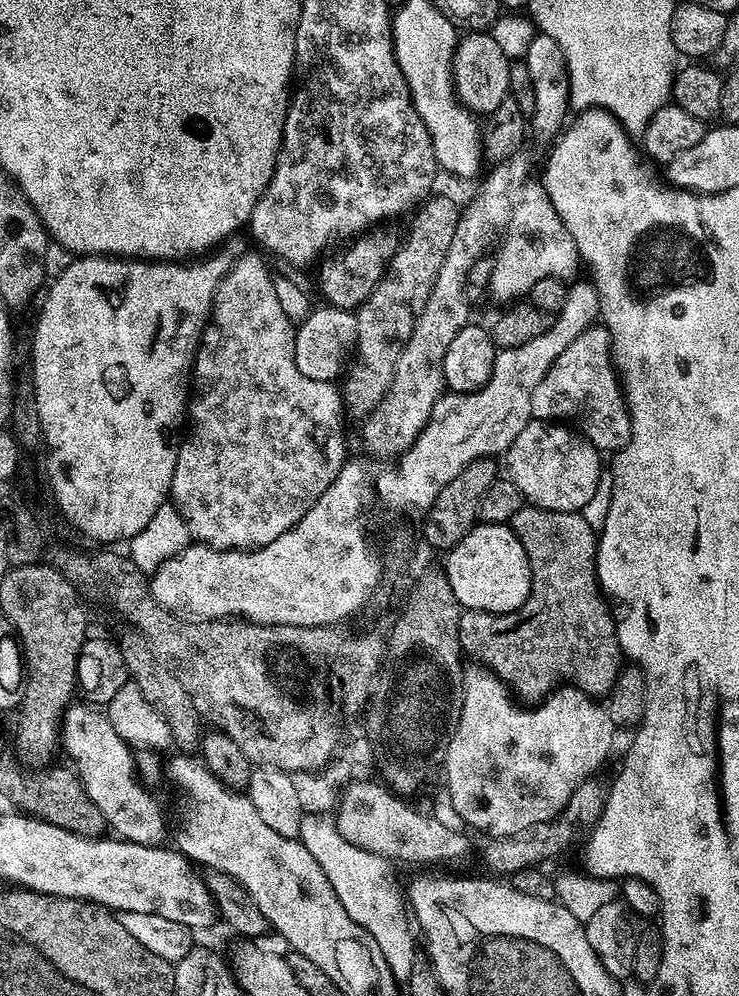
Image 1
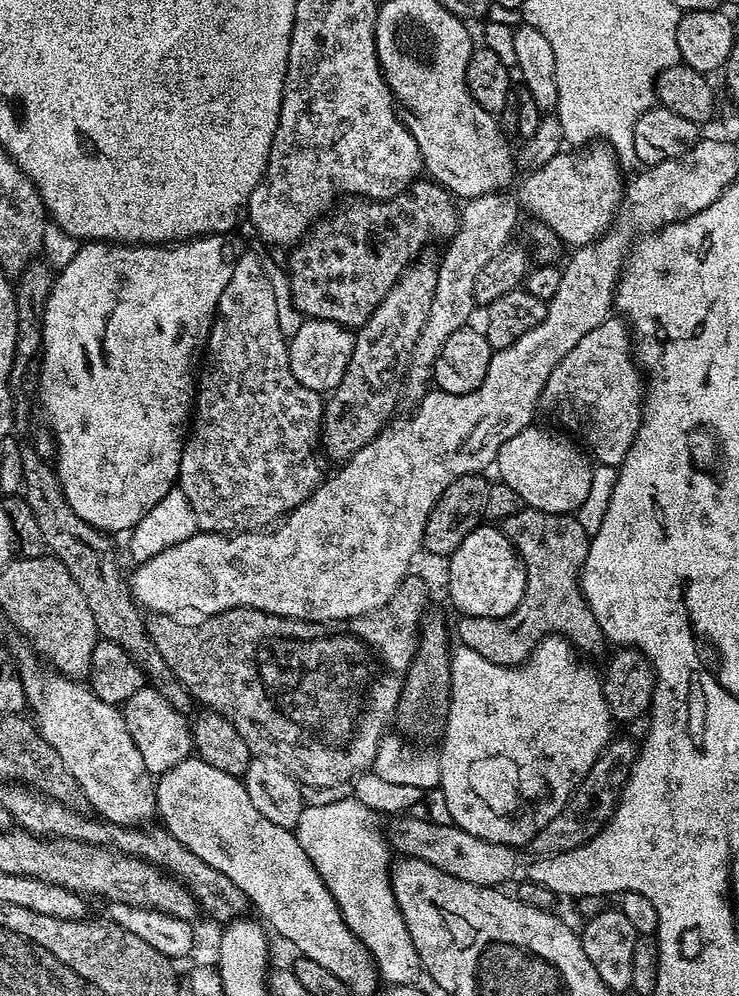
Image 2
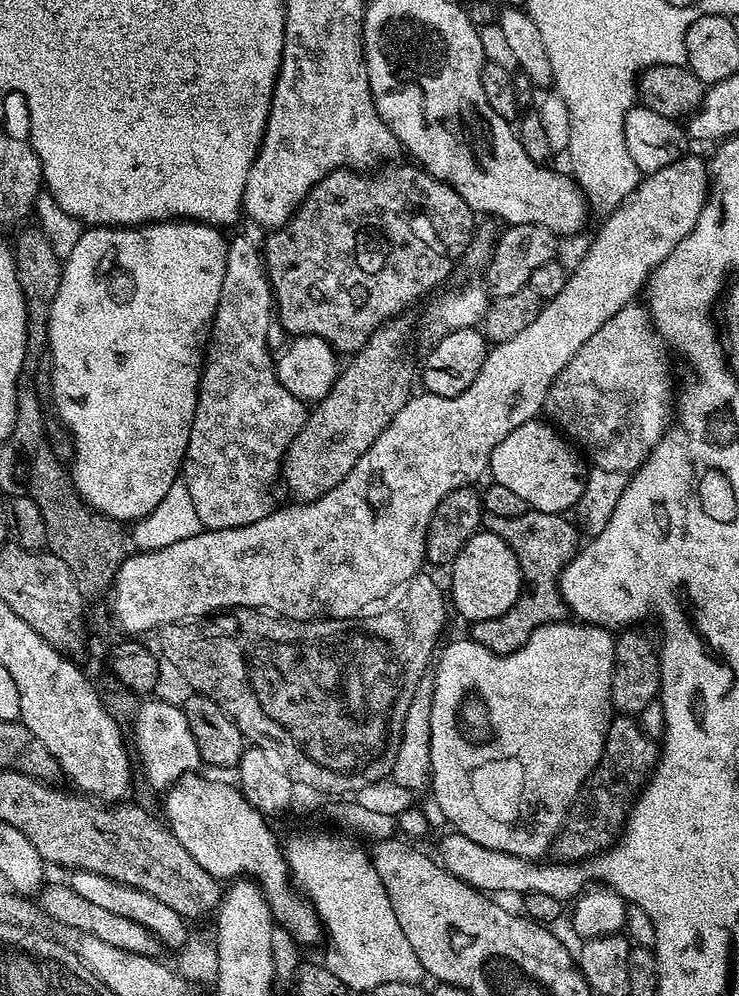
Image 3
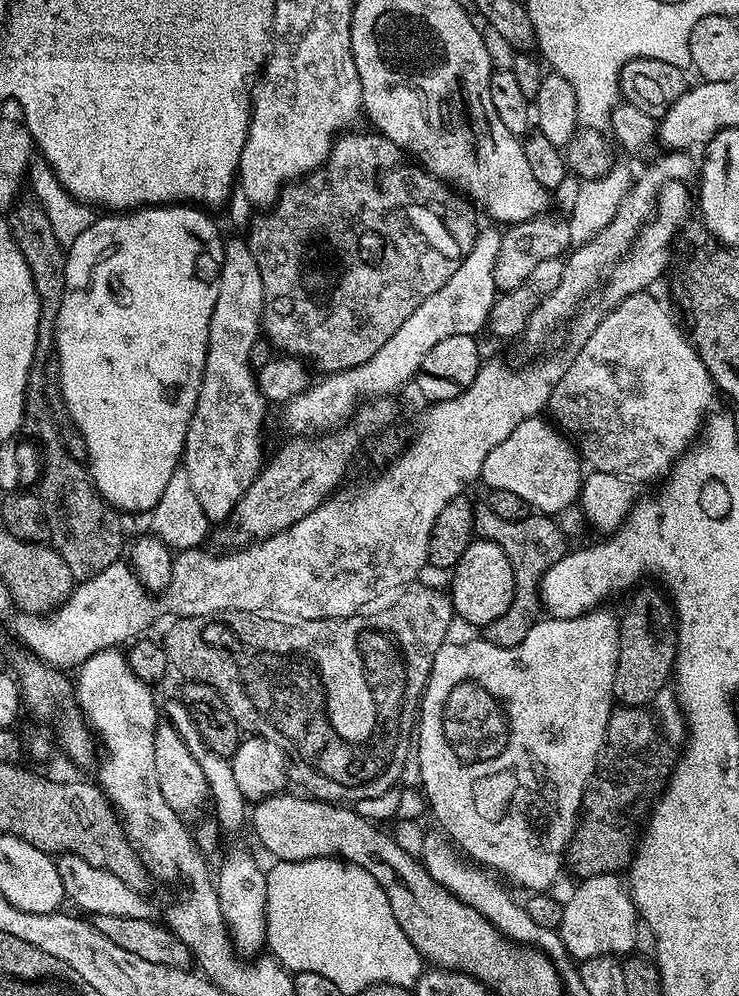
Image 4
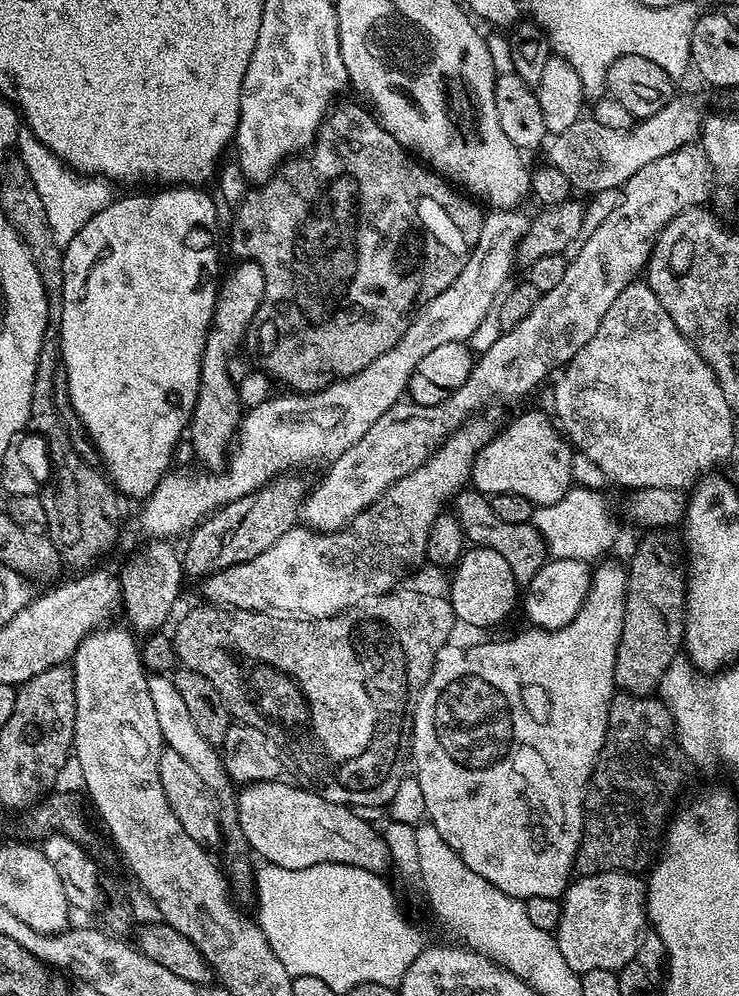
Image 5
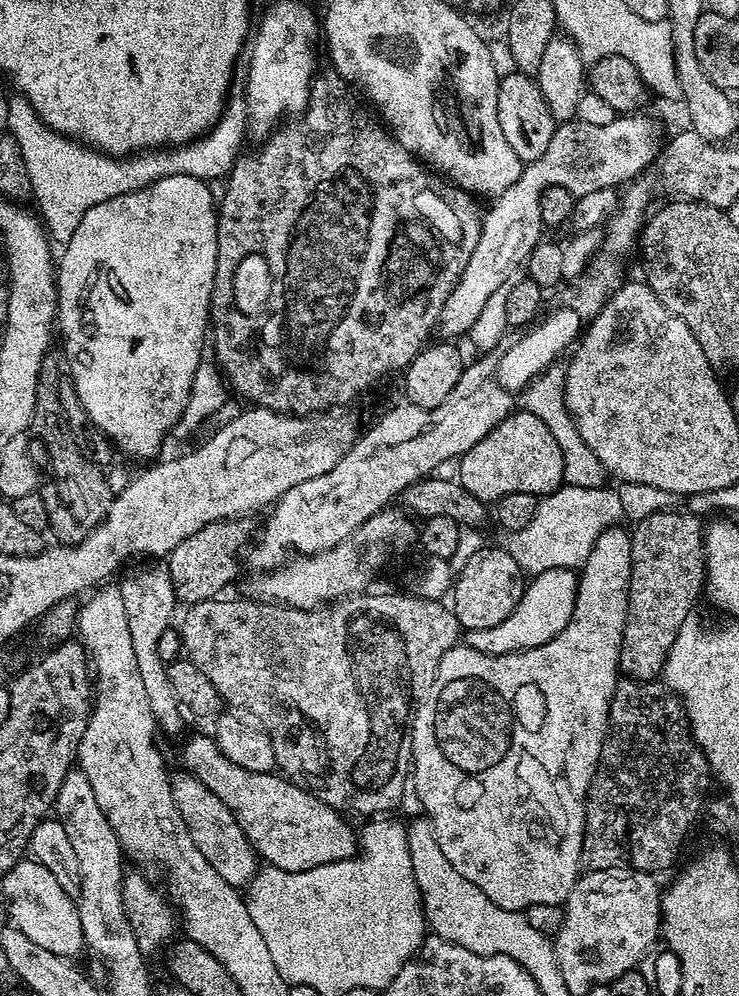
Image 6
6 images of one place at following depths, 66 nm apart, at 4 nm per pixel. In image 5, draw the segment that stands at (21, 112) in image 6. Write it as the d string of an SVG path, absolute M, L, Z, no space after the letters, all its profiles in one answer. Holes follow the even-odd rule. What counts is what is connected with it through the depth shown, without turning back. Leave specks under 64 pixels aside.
M27 130L17 131L14 148L19 160L29 171L30 181L34 182L34 187L42 198L50 232L60 249L74 242L74 234L78 234L78 230L82 230L82 226L86 226L86 222L90 222L90 218L94 218L98 210L106 210L106 206L112 204L113 185L109 181L100 176L85 176L63 164L34 133Z

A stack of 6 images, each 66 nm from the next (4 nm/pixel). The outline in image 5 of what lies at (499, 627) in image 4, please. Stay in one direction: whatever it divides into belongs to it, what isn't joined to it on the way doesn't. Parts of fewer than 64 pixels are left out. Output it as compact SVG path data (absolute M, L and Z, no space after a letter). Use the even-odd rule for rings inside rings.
M471 486L461 488L451 501L450 508L456 521L462 526L465 541L477 548L498 550L498 554L502 554L502 558L506 558L510 570L514 570L517 585L528 585L534 578L534 574L538 574L540 567L549 559L548 545L532 522L527 524L502 522L502 518L498 518L498 514L494 514L491 499L478 489Z

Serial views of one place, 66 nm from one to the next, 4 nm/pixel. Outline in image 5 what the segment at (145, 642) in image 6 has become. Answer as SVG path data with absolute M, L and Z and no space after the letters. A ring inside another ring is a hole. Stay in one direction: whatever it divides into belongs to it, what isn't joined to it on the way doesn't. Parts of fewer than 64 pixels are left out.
M149 539L118 571L120 581L120 594L125 611L128 610L127 623L137 633L156 634L168 620L176 599L180 596L180 587L186 581L186 573L179 551L171 548L167 539ZM149 675L148 685L150 686L150 698L154 701L154 710L158 717L158 727L162 729L165 745L173 748L178 754L182 754L182 758L201 776L202 782L206 782L208 789L215 794L216 803L220 805L220 830L226 844L228 840L226 879L229 888L232 889L233 897L240 902L251 901L256 890L253 857L250 855L248 843L240 829L240 819L236 809L238 792L233 781L228 778L228 772L224 768L224 757L218 751L217 745L206 742L206 738L202 738L198 726L194 726L194 721L190 718L190 709L186 707L182 694L178 694L178 686L174 686L171 675Z

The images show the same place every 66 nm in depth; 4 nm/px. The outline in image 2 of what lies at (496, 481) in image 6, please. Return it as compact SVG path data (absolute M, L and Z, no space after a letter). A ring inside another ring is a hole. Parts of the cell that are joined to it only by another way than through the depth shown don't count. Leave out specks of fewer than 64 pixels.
M536 427L522 429L495 449L499 483L510 486L510 490L518 494L521 505L543 512L575 513L586 502L586 494L590 494L590 482L594 479L593 461L584 457L585 449L575 439L559 431Z

